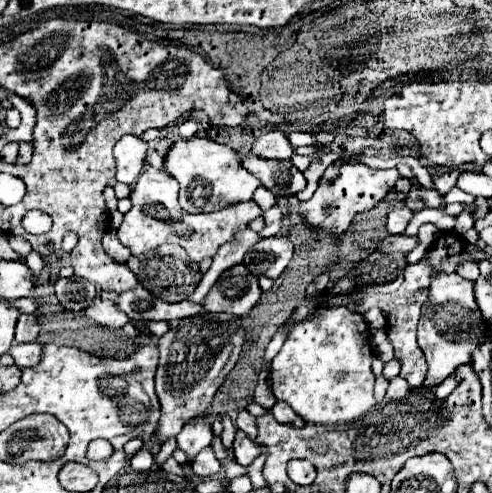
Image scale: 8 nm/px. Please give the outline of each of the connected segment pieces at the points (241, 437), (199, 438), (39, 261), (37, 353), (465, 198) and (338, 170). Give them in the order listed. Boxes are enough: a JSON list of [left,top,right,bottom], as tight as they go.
[[233,431,261,467],[177,421,213,457],[27,251,43,277],[9,343,43,369],[445,187,473,203],[299,163,399,237]]

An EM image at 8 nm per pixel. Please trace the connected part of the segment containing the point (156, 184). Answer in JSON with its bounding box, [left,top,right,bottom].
[117,167,261,263]

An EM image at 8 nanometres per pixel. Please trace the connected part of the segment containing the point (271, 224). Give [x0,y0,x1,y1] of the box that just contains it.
[259,205,281,239]

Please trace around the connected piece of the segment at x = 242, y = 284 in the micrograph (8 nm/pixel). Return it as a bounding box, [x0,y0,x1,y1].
[203,265,261,315]

